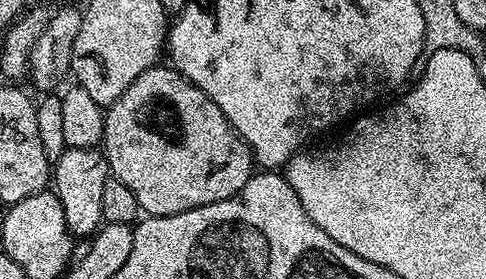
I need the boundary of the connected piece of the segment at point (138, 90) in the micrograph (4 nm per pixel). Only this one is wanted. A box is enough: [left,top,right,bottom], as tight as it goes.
[102,67,254,217]

